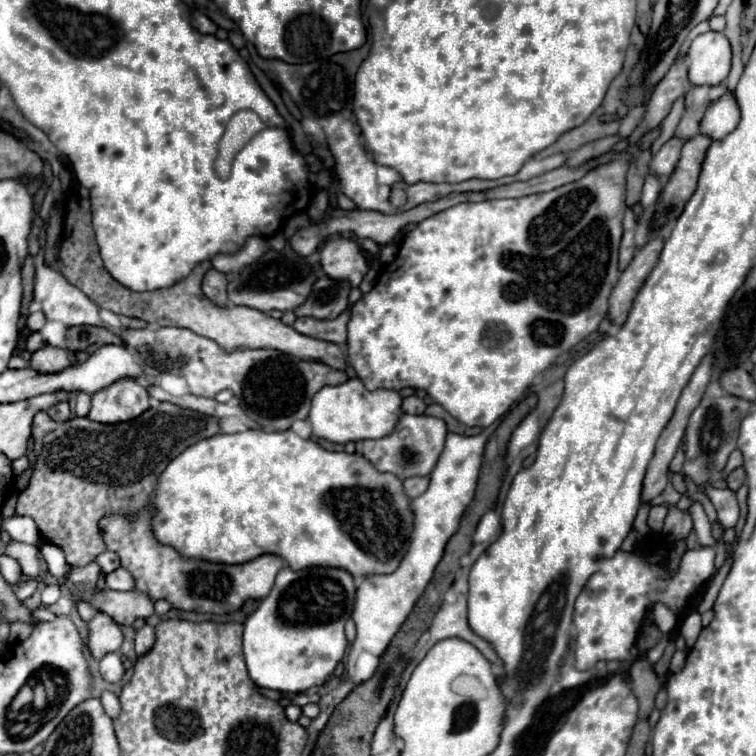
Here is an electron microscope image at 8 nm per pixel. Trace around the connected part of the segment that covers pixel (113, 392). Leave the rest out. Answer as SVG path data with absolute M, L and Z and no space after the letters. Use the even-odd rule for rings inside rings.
M121 380L93 394L89 420L119 424L141 416L149 408L149 392L135 380Z

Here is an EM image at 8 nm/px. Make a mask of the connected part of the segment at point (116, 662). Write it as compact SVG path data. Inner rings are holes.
M117 652L107 654L107 656L101 660L101 664L99 664L99 672L101 672L101 676L103 676L107 682L117 682L117 680L121 680L121 676L125 674L125 668L123 668L123 662L121 662L119 654L117 654Z

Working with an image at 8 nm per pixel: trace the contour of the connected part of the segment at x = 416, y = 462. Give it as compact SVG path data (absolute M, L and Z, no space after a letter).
M403 414L393 434L379 438L379 440L359 440L357 452L363 454L379 472L393 472L401 480L411 476L425 476L431 474L439 454L443 452L447 436L447 424L433 416L409 416Z

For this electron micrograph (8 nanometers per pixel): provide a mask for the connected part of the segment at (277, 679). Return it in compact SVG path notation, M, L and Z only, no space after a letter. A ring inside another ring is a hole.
M283 568L277 574L275 586L269 592L267 598L263 598L253 614L245 620L245 632L243 632L243 652L245 662L251 680L261 688L271 688L277 692L287 694L301 694L309 688L325 684L325 680L335 672L337 664L341 662L345 650L347 650L347 638L345 638L345 620L353 612L353 600L355 600L355 580L349 572L339 568L307 568L301 572L293 572L289 568ZM309 590L321 590L323 594L311 596Z

